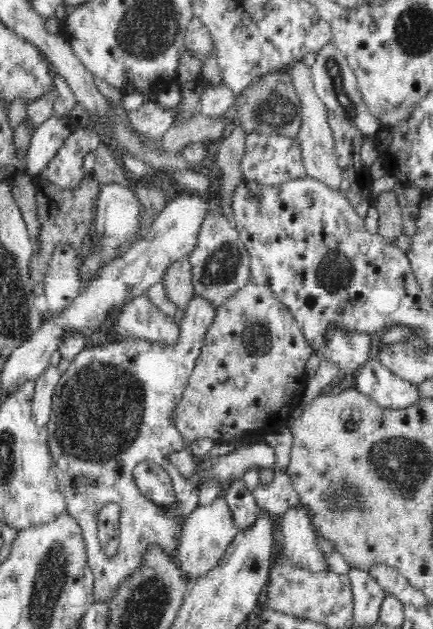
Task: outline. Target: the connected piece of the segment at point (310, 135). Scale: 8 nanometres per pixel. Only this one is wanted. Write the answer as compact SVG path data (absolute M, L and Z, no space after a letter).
M304 62L295 63L290 70L291 83L301 106L301 123L297 138L303 154L303 163L306 167L306 175L317 179L333 189L338 189L342 182L342 172L337 163L337 154L333 128L328 120L328 109L315 89L312 66Z

